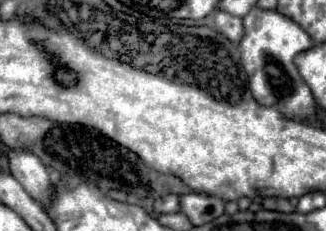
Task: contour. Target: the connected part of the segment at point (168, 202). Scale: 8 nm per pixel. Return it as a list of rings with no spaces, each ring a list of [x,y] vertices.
[[[165,195],[165,197],[159,197],[153,205],[155,213],[175,213],[179,211],[179,195]]]

